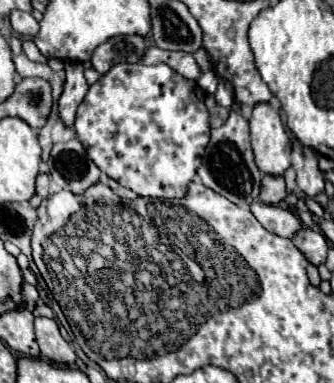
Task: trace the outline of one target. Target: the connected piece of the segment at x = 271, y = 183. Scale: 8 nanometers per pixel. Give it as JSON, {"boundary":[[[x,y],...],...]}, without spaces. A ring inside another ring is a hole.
{"boundary":[[[265,174],[263,176],[261,194],[259,194],[261,202],[265,202],[265,204],[279,204],[279,202],[283,202],[285,194],[287,194],[287,190],[285,190],[285,182],[283,182],[281,174],[277,174],[277,176]]]}

